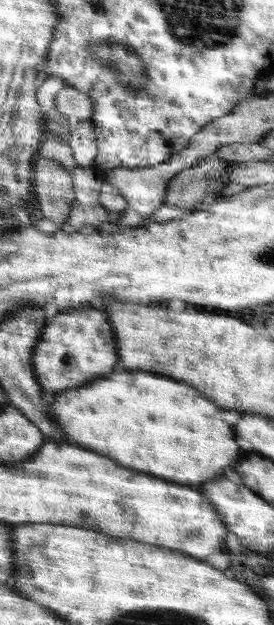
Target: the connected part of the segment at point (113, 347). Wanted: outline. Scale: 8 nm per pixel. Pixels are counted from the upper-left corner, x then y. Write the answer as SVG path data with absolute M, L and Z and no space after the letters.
M97 307L50 311L46 324L47 335L43 335L39 351L35 351L35 363L39 363L39 379L43 379L47 399L51 399L51 402L63 390L85 386L115 372L115 365L121 361L121 356L113 324L106 312Z

